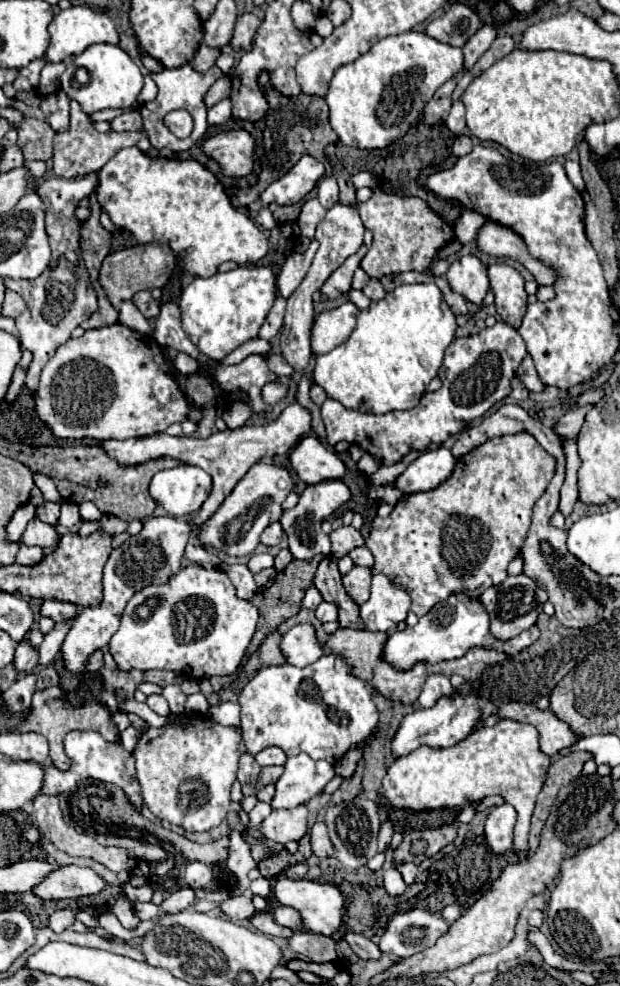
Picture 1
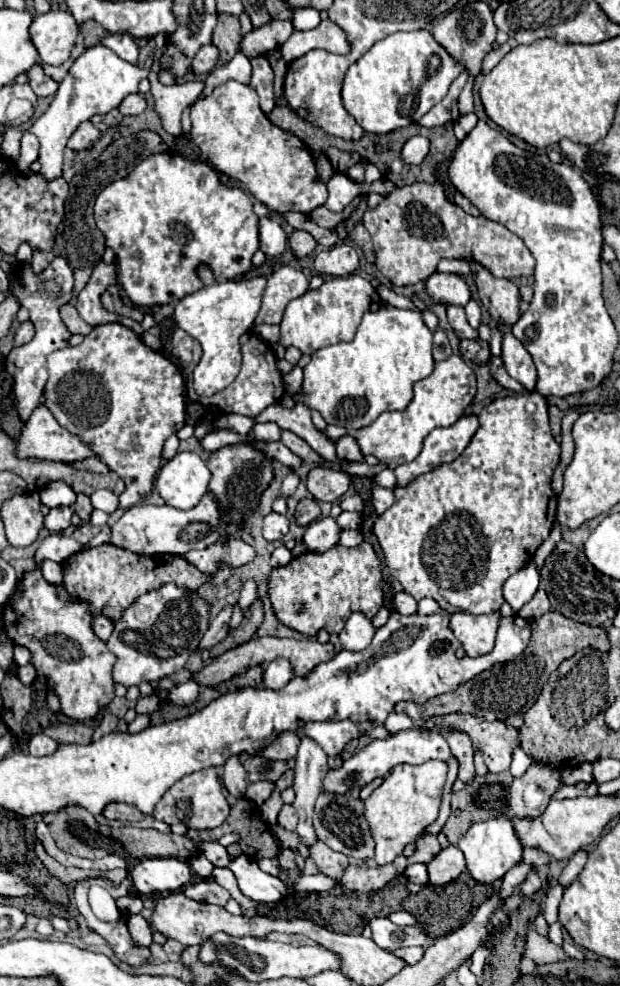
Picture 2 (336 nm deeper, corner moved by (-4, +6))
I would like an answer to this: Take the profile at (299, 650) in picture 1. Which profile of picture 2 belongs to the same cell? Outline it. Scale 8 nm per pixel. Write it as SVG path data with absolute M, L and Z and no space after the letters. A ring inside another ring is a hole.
M275 659L269 665L265 665L265 669L263 669L263 687L265 689L273 689L273 691L283 689L291 679L293 679L291 667L283 659Z

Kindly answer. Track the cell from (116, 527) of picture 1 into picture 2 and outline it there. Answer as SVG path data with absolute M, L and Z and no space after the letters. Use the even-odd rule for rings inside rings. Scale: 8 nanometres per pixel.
M109 323L109 325L97 325L93 327L93 331L85 337L85 341L77 347L65 347L65 349L59 349L55 353L49 355L49 361L47 361L47 367L49 367L49 381L45 385L45 405L51 409L51 413L55 415L57 423L61 427L65 427L69 433L77 435L87 447L91 447L91 451L95 453L95 457L99 457L111 471L115 471L123 481L125 481L125 491L119 495L119 507L123 509L129 509L141 501L145 501L149 495L151 495L151 489L153 489L153 479L161 467L161 451L163 451L163 443L169 435L177 433L181 427L183 427L183 421L185 421L185 385L183 385L183 375L181 371L167 359L163 357L161 353L149 349L131 329L123 327L123 325L117 325L117 323Z

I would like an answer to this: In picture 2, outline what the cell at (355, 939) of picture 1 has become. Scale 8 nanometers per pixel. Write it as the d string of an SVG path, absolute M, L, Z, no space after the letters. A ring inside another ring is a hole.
M407 947L407 949L397 949L397 951L393 951L397 957L403 957L409 965L413 965L413 963L417 963L417 961L421 961L421 957L423 957L423 953L425 953L425 947Z

